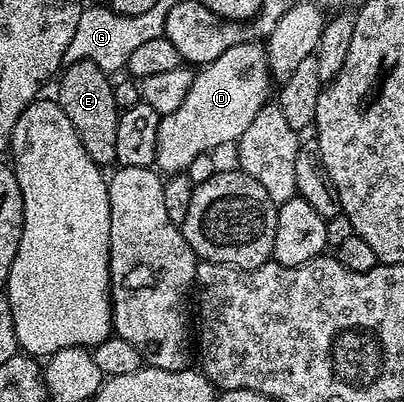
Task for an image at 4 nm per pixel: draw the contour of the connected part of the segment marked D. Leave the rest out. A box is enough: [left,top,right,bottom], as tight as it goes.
[155,41,274,177]

